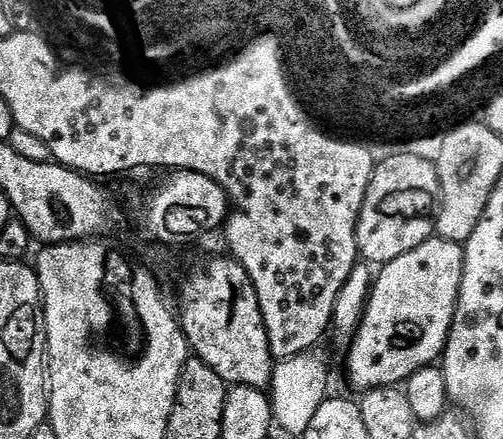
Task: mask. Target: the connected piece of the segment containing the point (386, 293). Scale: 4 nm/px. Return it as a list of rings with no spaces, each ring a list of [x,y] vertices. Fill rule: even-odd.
[[[434,236],[409,254],[382,265],[372,284],[371,298],[363,321],[349,344],[351,353],[347,356],[347,376],[353,387],[370,390],[402,385],[417,370],[432,367],[442,357],[447,347],[447,336],[451,333],[451,324],[455,320],[455,308],[459,304],[464,254],[462,245]]]

